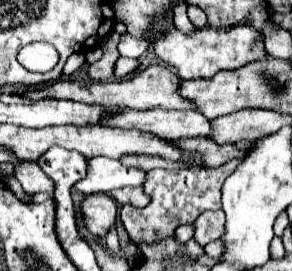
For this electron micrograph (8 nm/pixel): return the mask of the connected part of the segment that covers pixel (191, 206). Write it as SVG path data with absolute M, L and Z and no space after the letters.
M237 159L221 165L221 167L205 167L205 169L153 169L147 173L143 191L151 197L149 205L145 207L133 207L123 205L121 207L121 221L131 237L131 241L155 245L159 241L165 241L173 235L173 231L179 225L193 223L203 211L207 209L221 209L221 185L229 173L239 165Z

